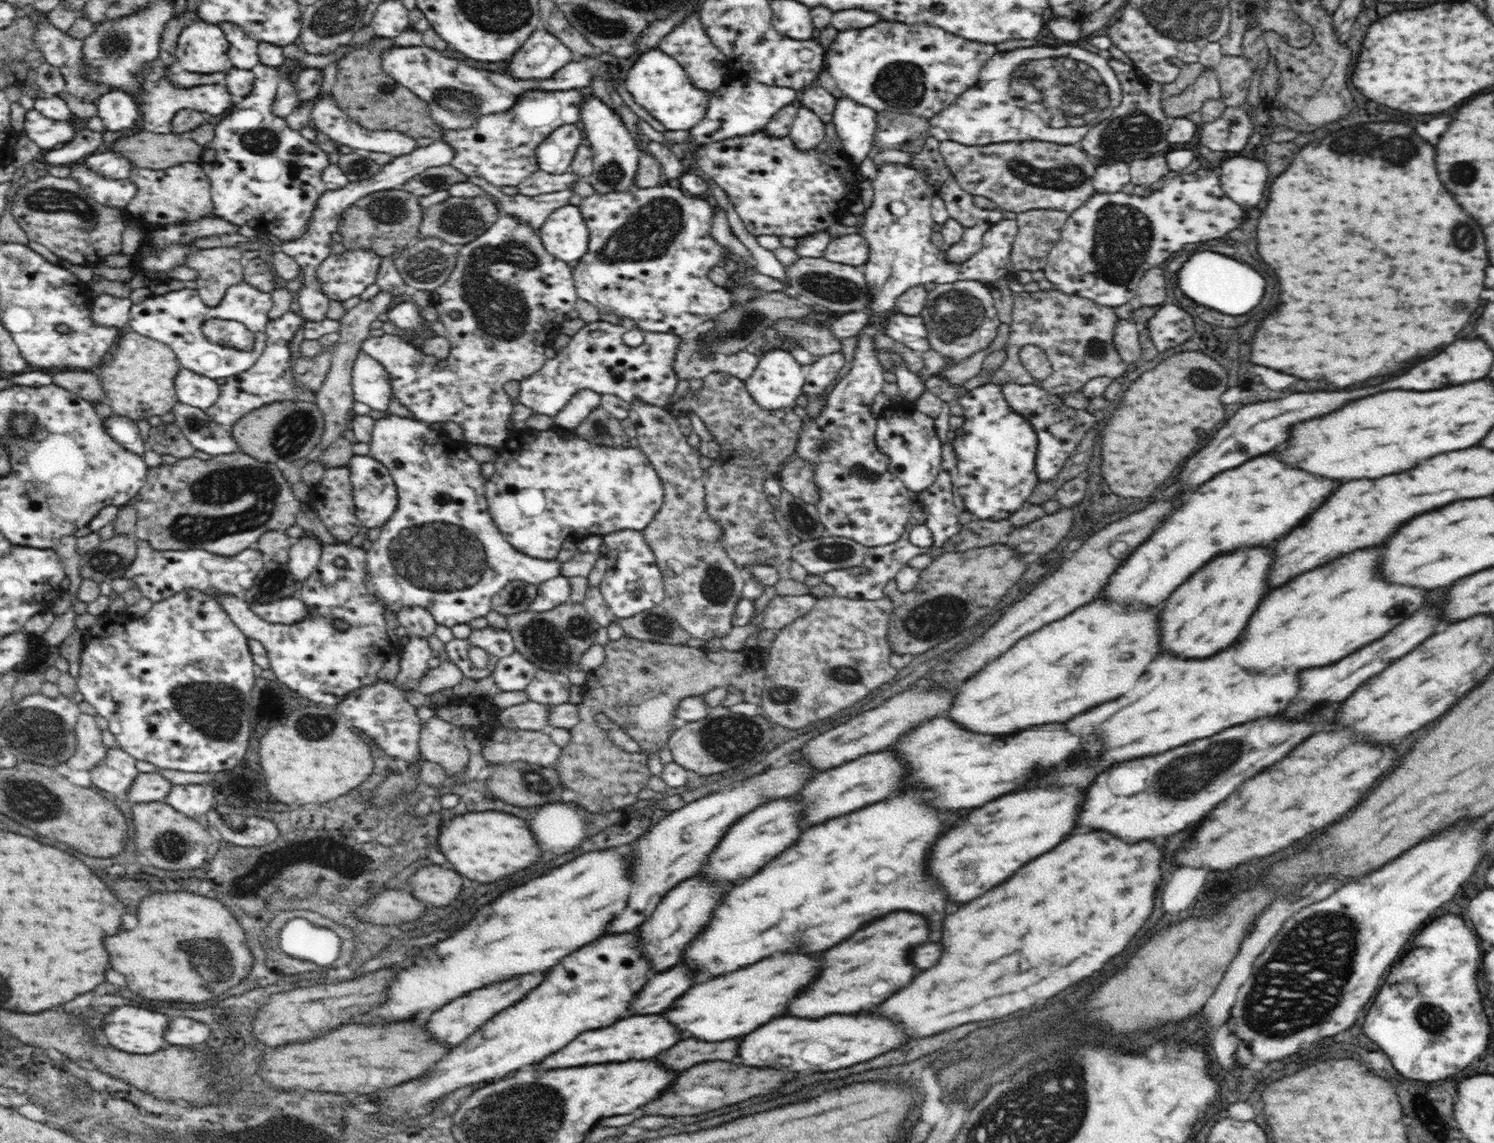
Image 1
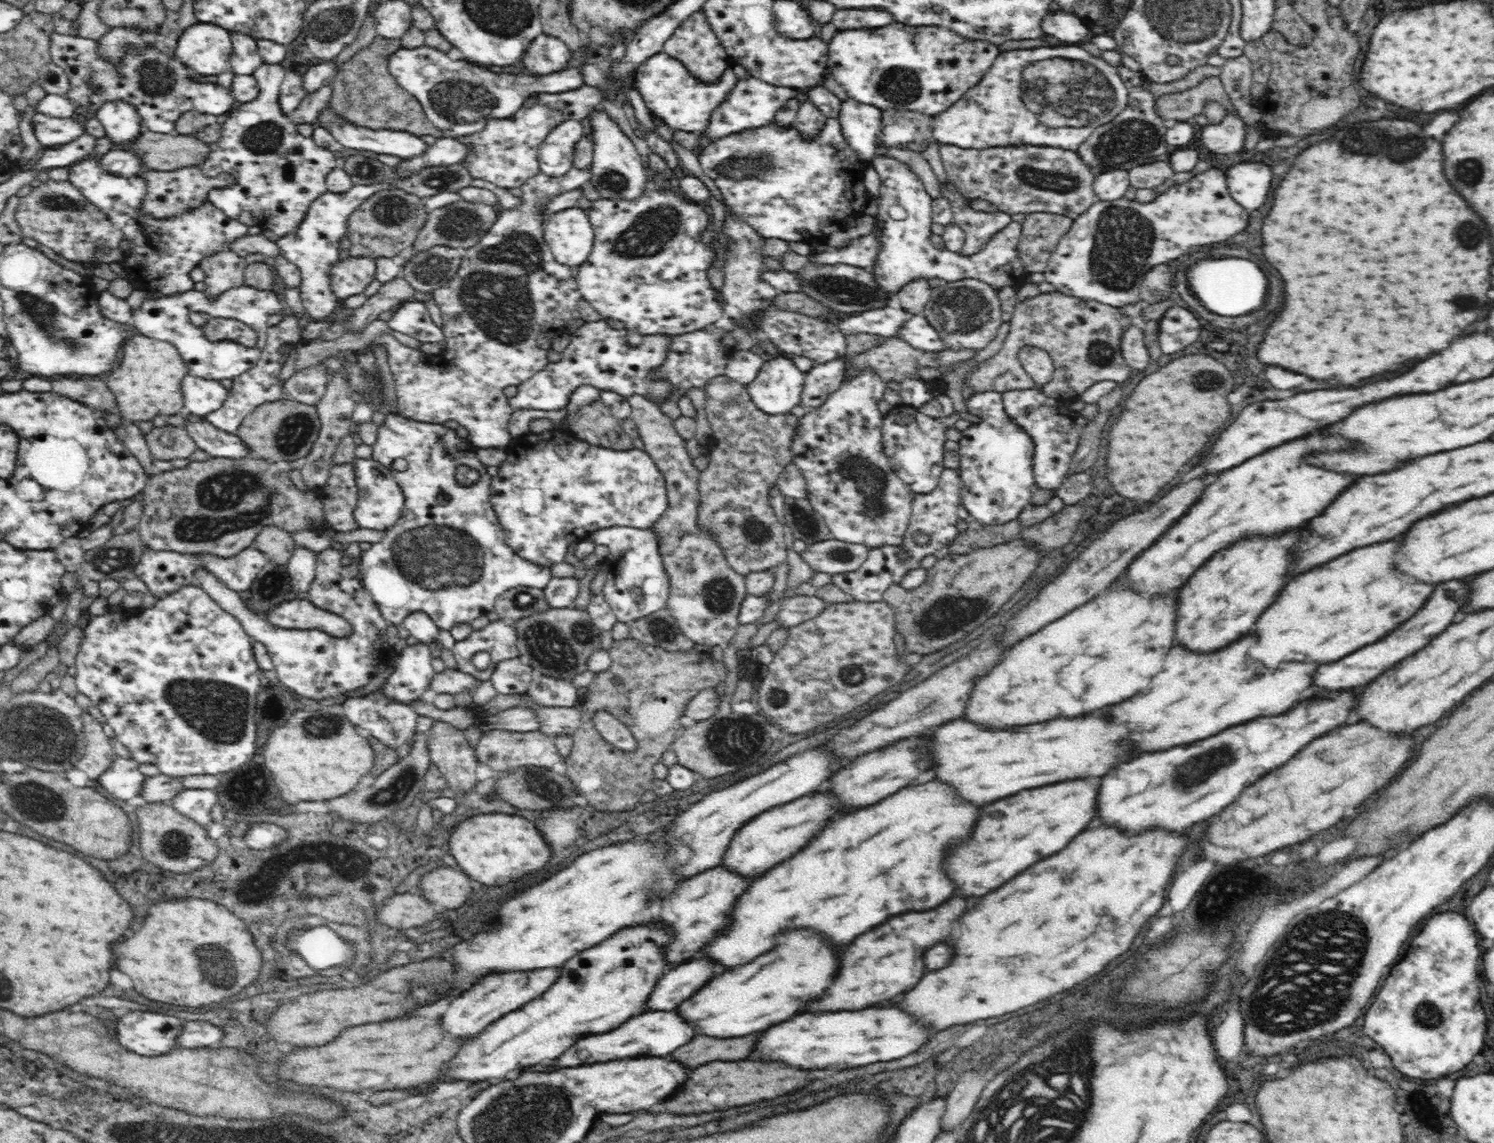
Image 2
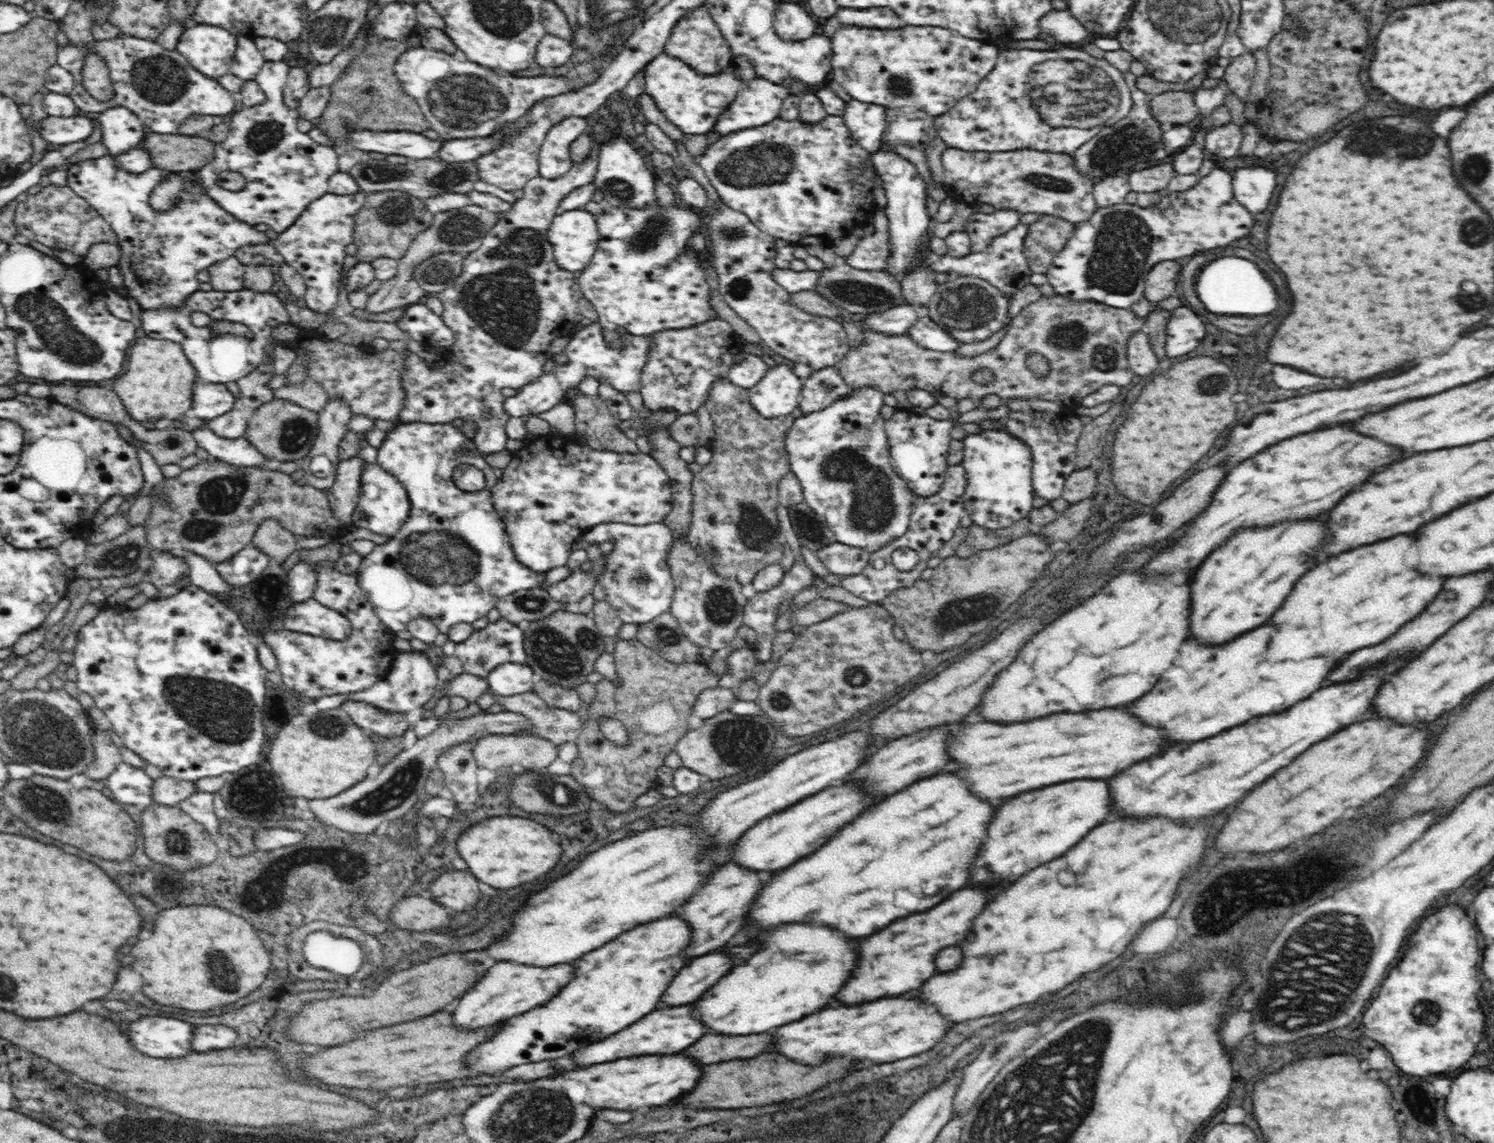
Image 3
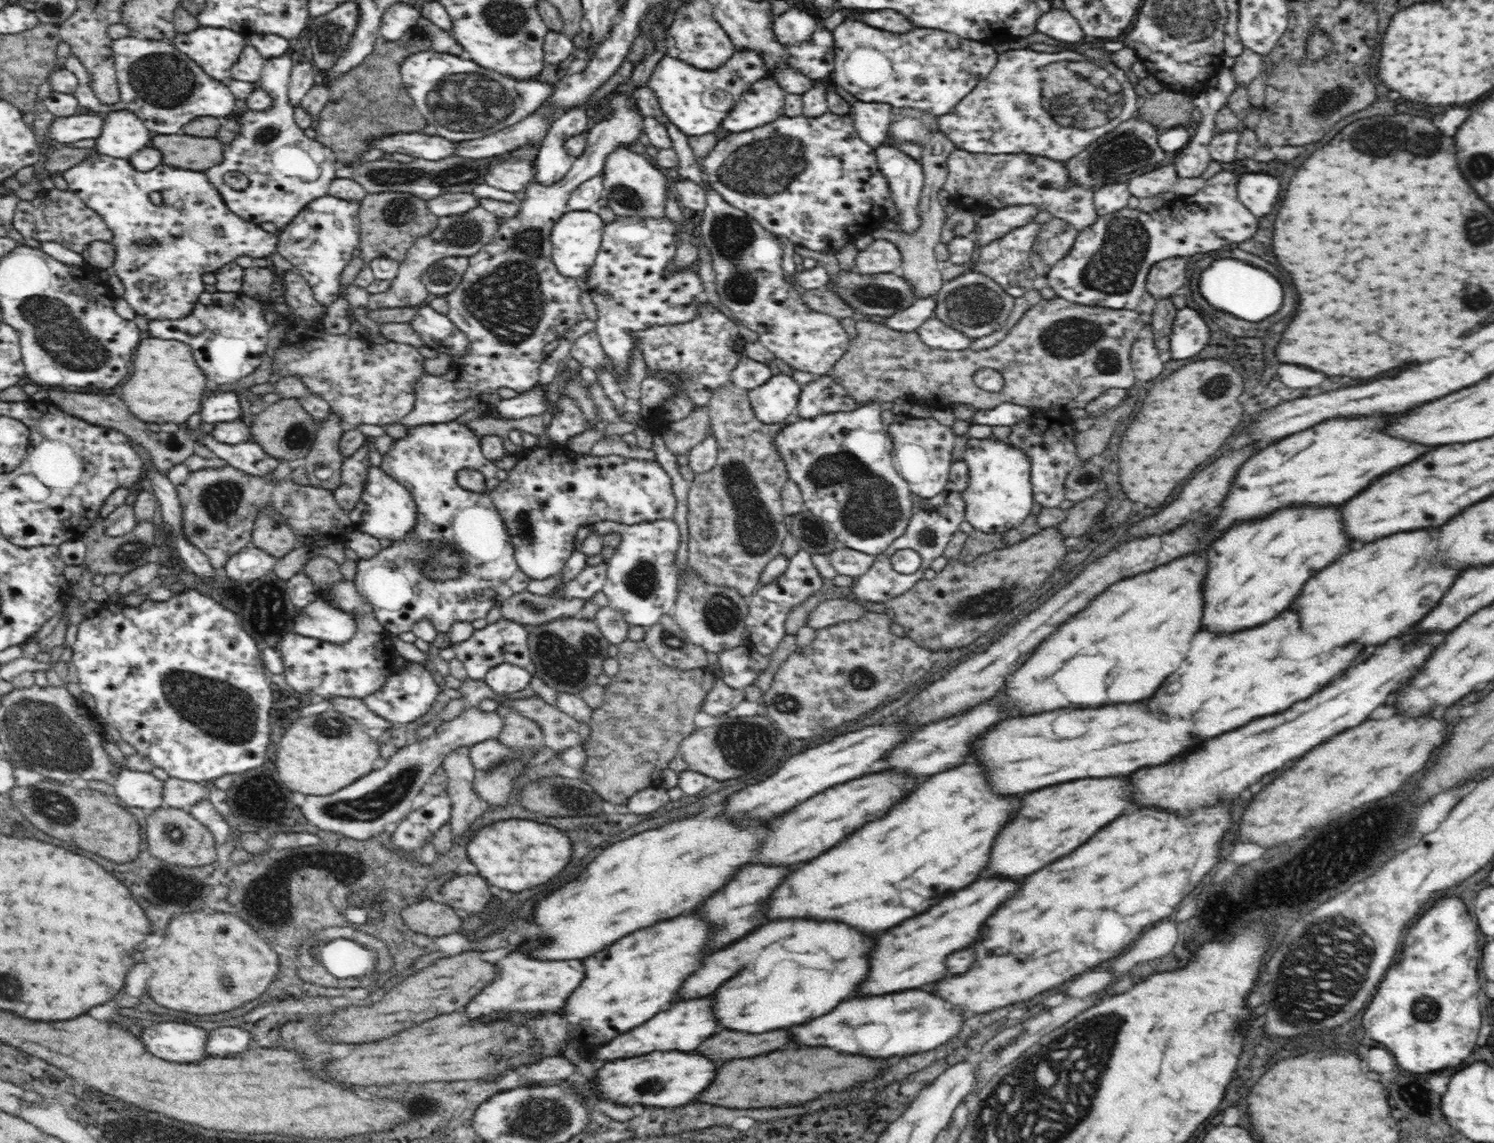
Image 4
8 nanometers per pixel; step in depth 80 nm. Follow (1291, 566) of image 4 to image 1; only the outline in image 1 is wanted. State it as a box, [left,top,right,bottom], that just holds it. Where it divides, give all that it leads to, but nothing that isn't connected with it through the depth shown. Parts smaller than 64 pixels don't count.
[1162,548,1272,658]

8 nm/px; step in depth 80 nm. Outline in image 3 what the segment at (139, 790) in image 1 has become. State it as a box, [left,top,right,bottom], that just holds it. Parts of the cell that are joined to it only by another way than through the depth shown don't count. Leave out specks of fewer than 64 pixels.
[150,776,197,807]

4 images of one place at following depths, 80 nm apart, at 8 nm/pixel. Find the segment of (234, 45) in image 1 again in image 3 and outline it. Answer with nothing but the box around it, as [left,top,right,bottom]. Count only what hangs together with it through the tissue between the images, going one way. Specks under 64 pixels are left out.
[231,34,265,81]

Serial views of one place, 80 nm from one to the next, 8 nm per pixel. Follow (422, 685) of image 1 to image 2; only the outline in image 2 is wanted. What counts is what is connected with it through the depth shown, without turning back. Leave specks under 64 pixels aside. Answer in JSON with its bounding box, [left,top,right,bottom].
[428,666,480,696]

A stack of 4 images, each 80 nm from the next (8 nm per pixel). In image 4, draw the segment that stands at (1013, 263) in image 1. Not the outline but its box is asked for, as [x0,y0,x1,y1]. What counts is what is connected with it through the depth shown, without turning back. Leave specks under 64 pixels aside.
[1030,217,1078,276]

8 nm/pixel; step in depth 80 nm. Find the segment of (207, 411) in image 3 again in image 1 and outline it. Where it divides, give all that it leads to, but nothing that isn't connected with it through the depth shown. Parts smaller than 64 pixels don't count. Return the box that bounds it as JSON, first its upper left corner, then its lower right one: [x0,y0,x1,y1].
[174,368,220,411]

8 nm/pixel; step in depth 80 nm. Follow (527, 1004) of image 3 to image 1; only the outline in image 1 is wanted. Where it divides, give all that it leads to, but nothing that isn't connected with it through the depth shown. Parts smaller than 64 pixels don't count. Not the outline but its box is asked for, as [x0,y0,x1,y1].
[428,973,545,1048]

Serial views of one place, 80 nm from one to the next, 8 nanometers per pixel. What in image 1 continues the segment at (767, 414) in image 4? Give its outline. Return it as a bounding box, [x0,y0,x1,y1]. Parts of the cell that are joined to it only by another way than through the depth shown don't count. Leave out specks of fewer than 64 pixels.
[744,348,807,410]

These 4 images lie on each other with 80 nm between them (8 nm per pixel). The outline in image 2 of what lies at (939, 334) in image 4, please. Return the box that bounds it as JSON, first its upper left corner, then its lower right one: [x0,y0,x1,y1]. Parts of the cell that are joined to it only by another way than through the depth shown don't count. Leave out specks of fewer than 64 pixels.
[894,314,944,352]

